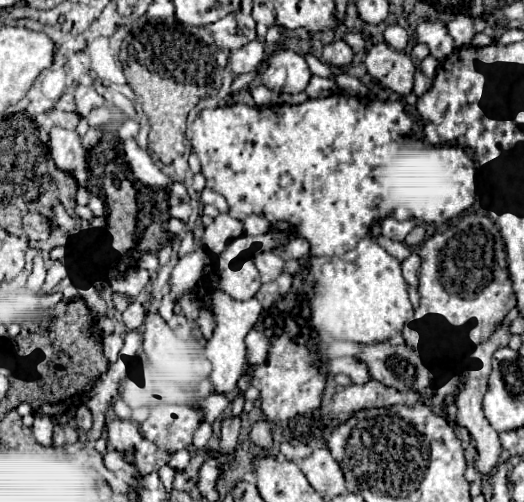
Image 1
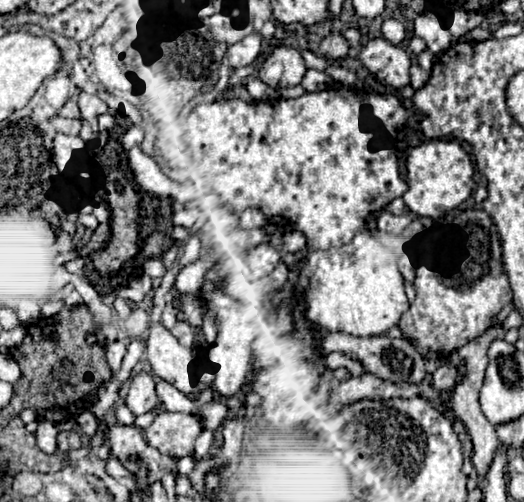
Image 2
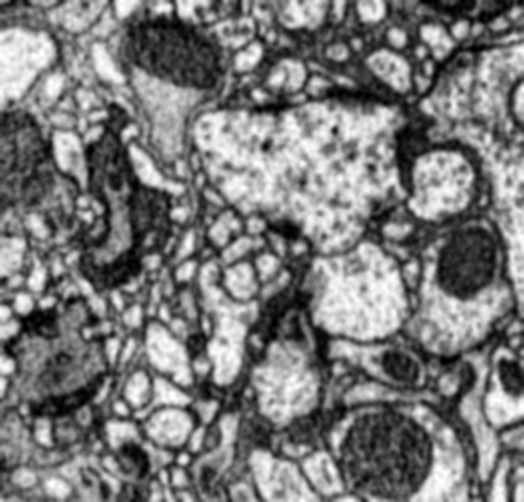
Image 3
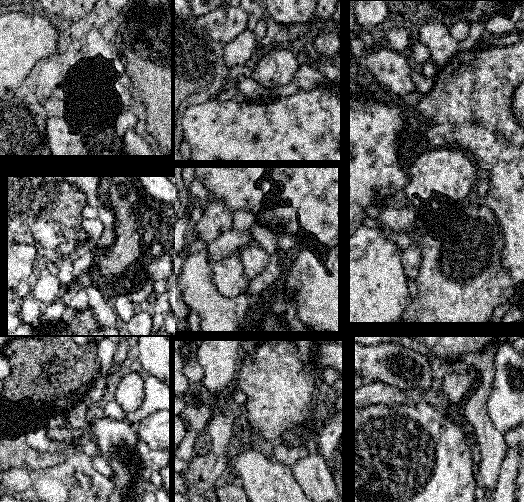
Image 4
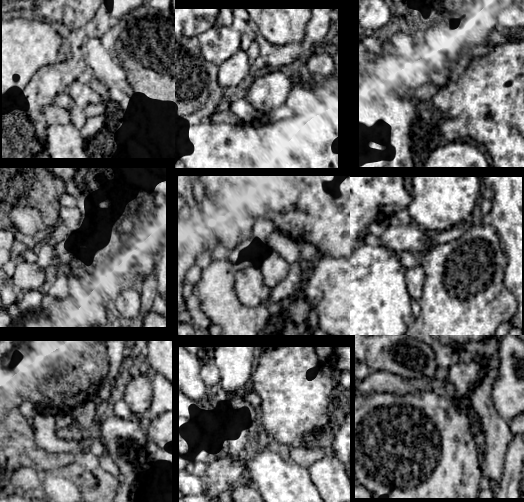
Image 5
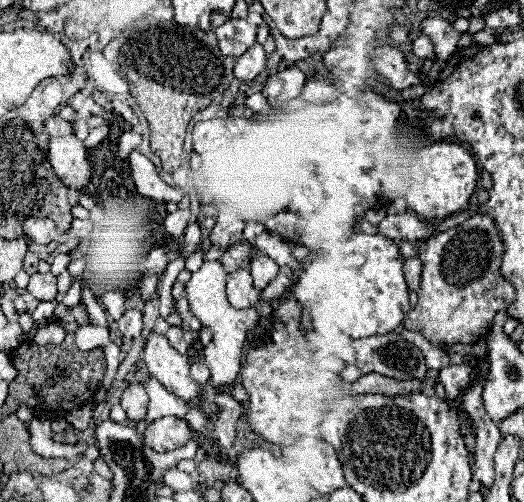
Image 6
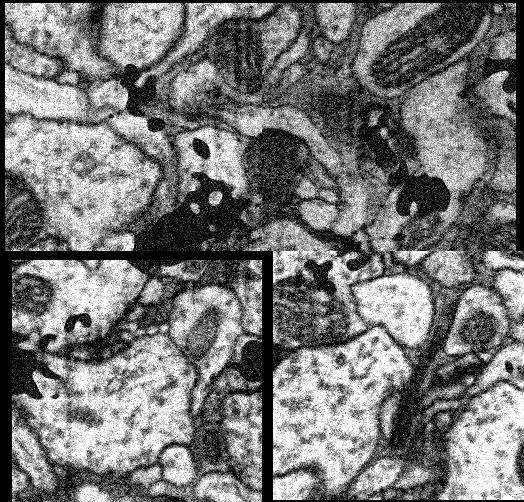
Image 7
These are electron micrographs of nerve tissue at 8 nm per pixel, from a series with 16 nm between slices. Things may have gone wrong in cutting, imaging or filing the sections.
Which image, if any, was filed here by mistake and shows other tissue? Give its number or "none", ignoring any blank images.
7

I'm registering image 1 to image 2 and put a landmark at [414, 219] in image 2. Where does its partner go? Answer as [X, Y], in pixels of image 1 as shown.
[417, 225]

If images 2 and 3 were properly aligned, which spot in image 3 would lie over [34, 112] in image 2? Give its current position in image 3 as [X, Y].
[31, 106]

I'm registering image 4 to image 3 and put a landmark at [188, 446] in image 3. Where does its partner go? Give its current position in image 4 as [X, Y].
[180, 451]

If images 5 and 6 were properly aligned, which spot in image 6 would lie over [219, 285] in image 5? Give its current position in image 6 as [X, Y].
[209, 287]

